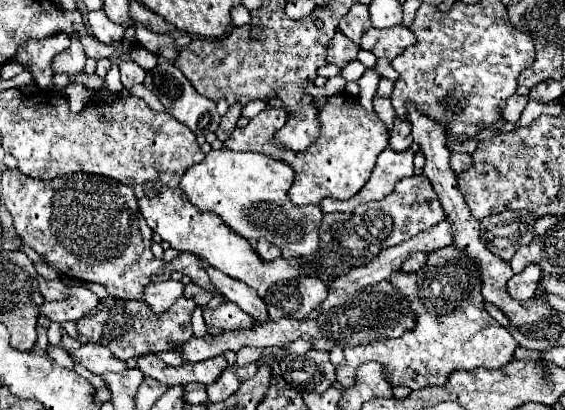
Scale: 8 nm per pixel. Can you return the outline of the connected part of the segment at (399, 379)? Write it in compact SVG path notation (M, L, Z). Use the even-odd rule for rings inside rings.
M445 246L437 252L429 252L427 264L421 268L421 272L407 274L397 270L389 276L389 282L409 298L411 308L417 314L417 324L411 332L405 332L395 340L345 348L345 360L335 368L335 378L345 388L355 384L355 370L371 360L383 364L385 374L393 386L403 384L411 390L441 386L447 382L447 376L453 370L497 370L513 360L513 352L519 344L511 332L507 332L483 308L477 268L473 260L461 250Z

